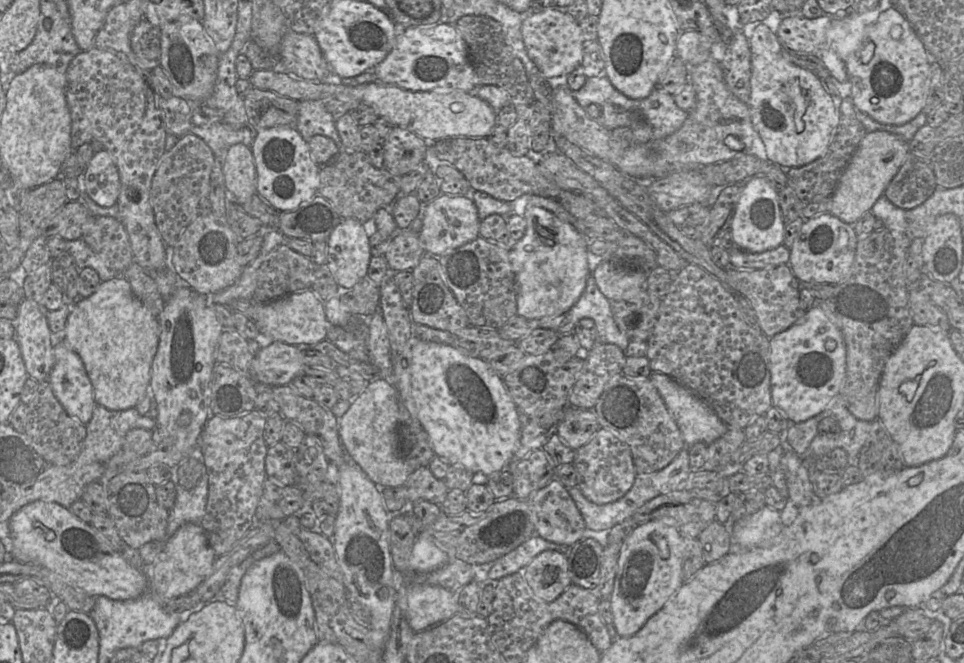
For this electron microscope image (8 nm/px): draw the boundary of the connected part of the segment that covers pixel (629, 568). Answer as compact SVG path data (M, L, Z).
M653 520L637 525L624 540L609 597L613 625L619 637L637 633L683 584L683 555L684 538L674 526L661 521Z

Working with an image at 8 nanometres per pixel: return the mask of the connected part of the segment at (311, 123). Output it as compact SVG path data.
M323 100L299 101L298 118L294 127L307 142L315 135L323 135L341 147L336 119L327 111Z

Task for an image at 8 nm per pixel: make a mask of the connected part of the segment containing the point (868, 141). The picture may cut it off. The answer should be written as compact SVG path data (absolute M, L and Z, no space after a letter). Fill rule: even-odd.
M887 131L866 133L840 176L828 212L841 221L853 225L866 212L870 212L875 202L884 195L886 187L909 152L909 142L898 135Z

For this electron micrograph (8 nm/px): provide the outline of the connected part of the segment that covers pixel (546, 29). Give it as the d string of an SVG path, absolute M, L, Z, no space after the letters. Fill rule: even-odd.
M556 7L524 14L521 34L529 58L546 80L567 76L578 68L582 61L584 40L579 23Z

